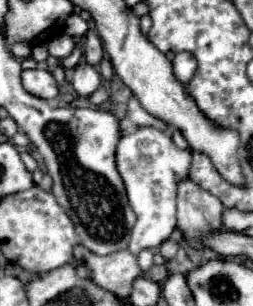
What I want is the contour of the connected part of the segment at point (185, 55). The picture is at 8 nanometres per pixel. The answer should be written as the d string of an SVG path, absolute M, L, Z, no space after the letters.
M178 52L178 54L174 56L172 66L174 66L174 76L176 76L182 84L186 84L186 82L192 78L194 70L196 70L196 60L194 60L194 56L190 56L190 52Z

